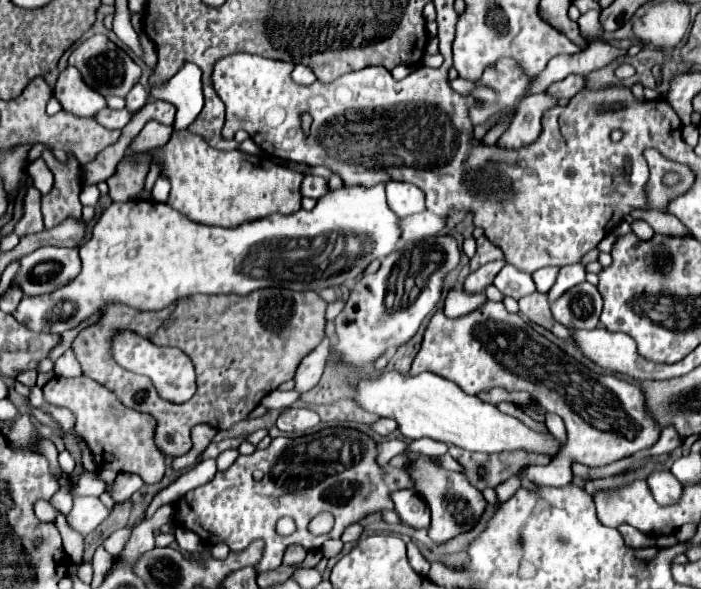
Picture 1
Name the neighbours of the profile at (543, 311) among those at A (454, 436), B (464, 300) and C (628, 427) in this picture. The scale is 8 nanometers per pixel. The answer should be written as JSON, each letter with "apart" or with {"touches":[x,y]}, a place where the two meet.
{"A":"apart","B":"apart","C":{"touches":[524,319]}}

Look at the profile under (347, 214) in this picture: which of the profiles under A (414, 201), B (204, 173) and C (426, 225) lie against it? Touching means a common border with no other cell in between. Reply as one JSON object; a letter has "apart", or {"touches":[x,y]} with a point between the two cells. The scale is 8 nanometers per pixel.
{"A":{"touches":[388,203]},"B":{"touches":[231,226]},"C":{"touches":[400,231]}}

